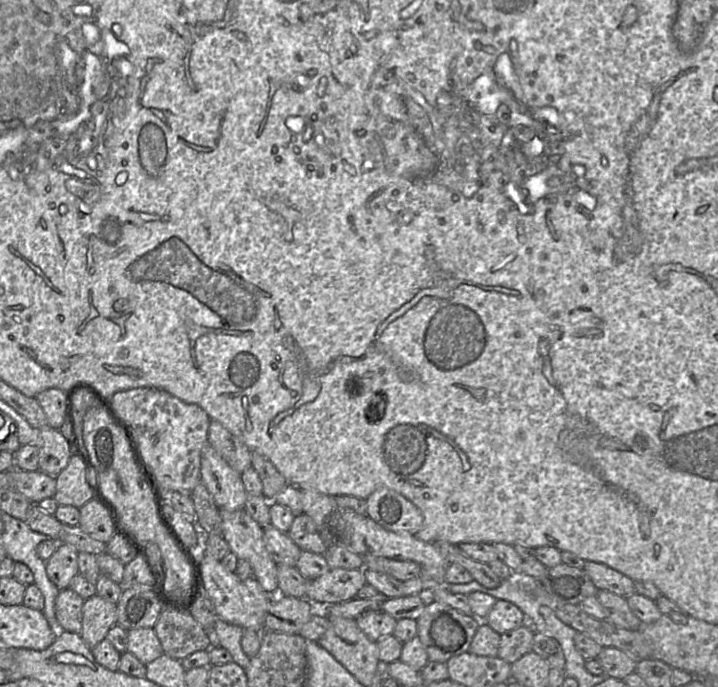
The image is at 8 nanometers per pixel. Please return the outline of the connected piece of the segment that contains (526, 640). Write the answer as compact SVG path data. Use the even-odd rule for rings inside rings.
M529 624L503 633L497 656L509 664L514 663L532 651L534 633L535 630Z

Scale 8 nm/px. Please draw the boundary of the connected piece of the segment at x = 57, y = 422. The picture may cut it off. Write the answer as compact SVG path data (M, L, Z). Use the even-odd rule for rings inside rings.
M49 388L35 397L46 415L47 424L52 428L59 430L66 417L71 423L71 396L71 393L62 389Z

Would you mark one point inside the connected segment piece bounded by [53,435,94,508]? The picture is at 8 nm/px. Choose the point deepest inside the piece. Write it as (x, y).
(72, 487)

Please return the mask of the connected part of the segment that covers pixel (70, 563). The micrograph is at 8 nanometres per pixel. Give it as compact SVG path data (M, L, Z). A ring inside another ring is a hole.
M59 543L57 550L46 561L46 572L59 590L69 588L79 573L78 551L67 543Z

